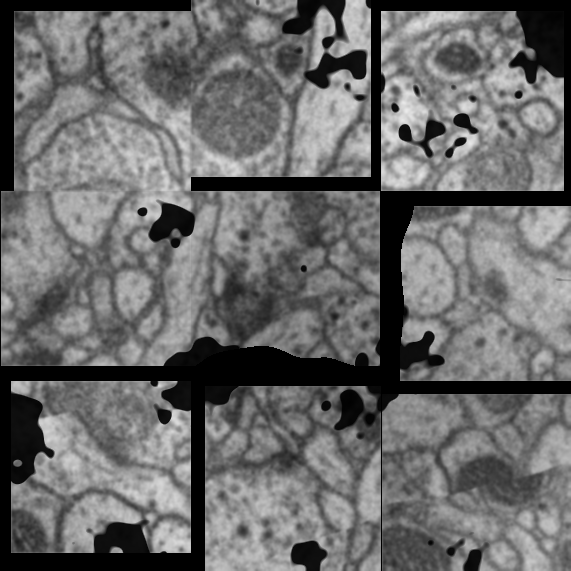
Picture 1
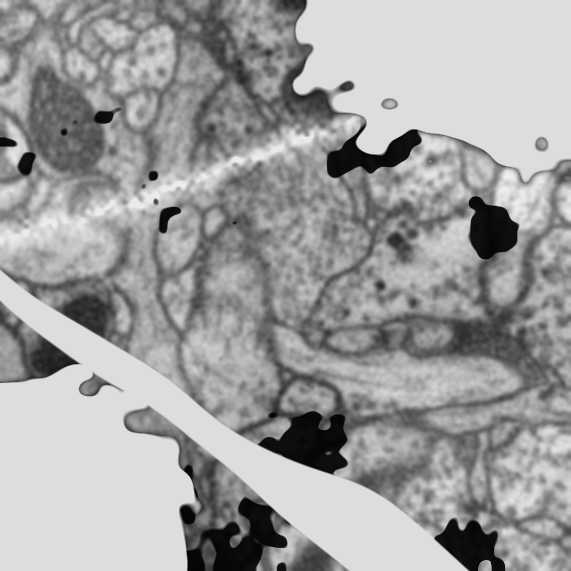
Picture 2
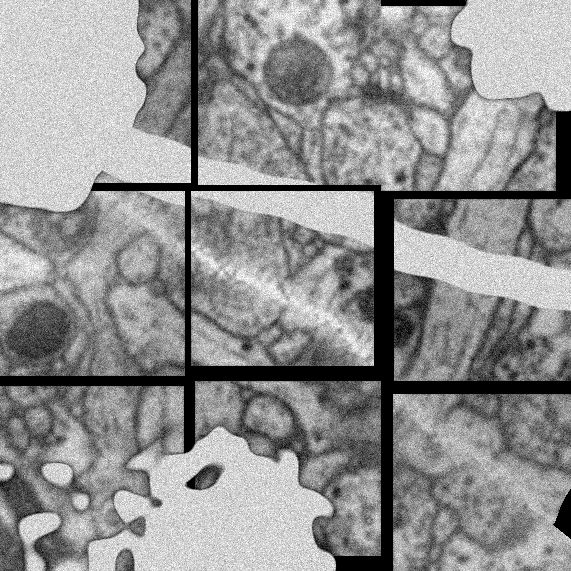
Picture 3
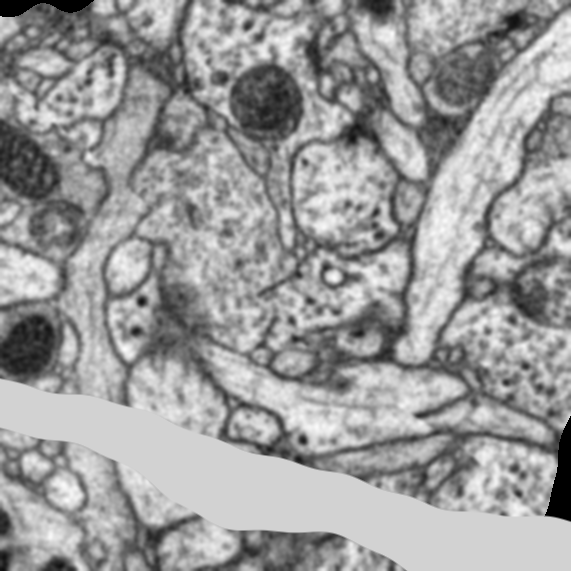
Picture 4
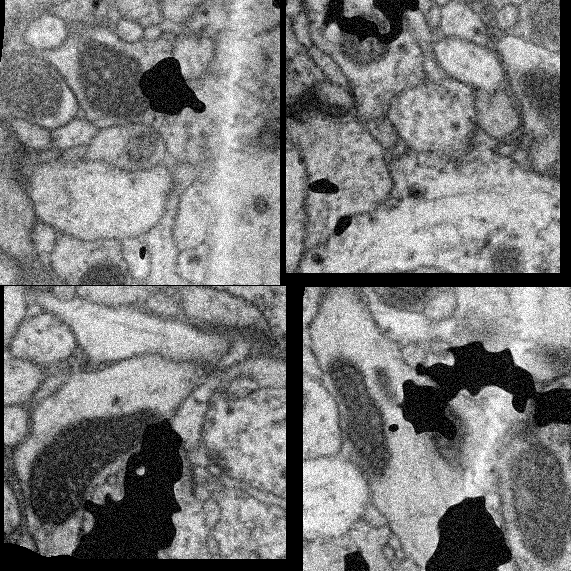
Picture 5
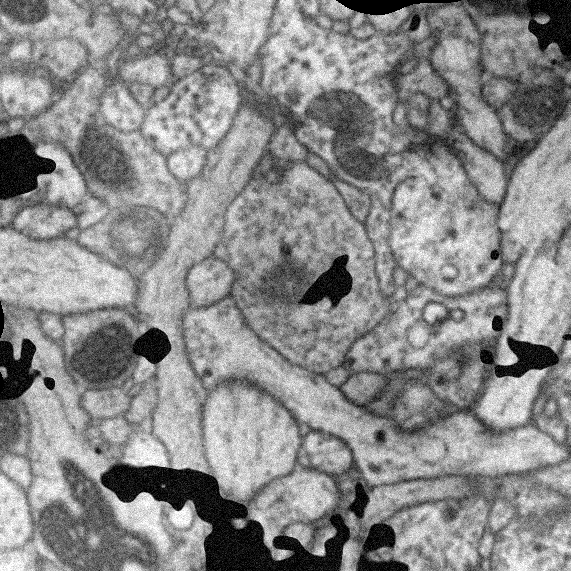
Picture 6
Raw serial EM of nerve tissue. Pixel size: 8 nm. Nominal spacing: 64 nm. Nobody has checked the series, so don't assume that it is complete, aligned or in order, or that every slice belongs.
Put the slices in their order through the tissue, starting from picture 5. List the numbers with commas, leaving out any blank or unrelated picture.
5, 2, 4, 6, 3, 1

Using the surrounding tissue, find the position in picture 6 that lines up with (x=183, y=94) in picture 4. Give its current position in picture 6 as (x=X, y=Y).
(x=287, y=130)

